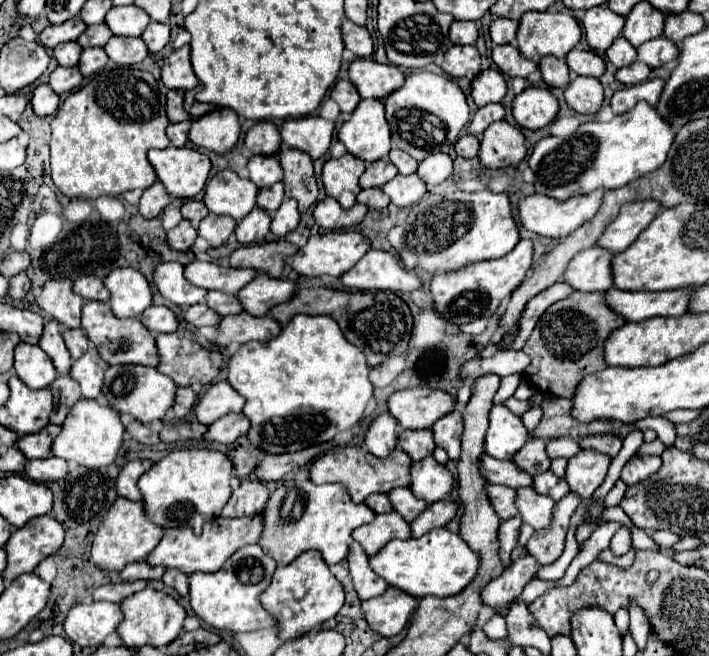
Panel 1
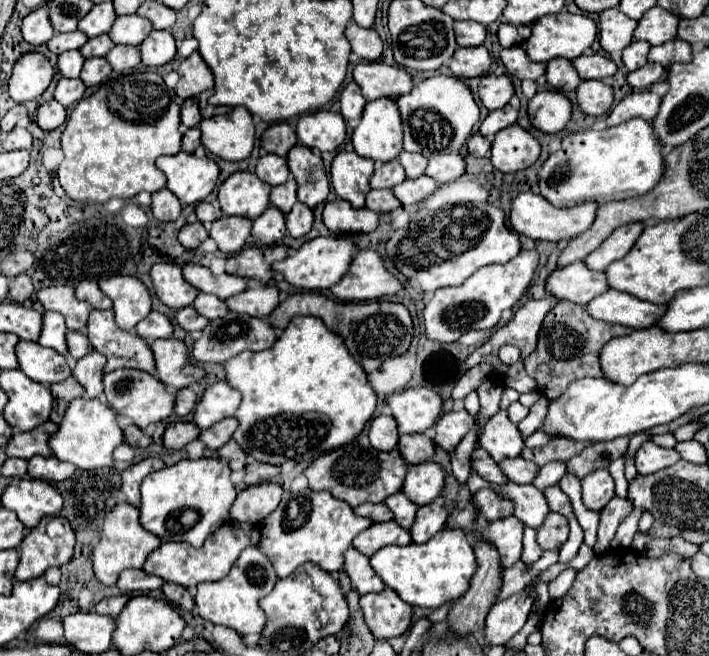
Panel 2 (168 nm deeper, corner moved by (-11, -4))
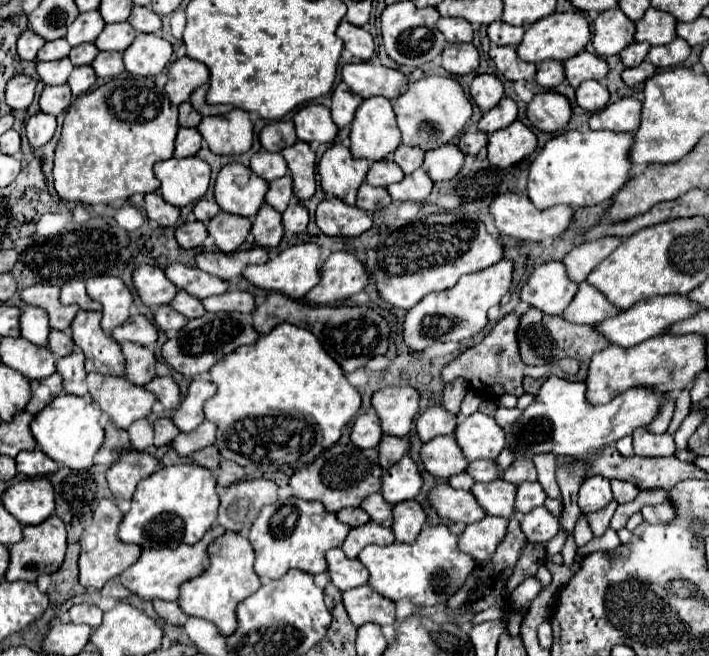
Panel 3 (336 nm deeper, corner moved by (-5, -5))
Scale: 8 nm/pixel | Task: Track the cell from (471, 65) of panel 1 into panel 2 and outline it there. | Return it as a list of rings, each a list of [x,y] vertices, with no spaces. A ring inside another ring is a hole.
[[[483,45],[481,47],[467,47],[467,49],[459,47],[451,59],[451,65],[449,65],[453,75],[459,79],[487,75],[489,67],[491,67],[491,57]]]

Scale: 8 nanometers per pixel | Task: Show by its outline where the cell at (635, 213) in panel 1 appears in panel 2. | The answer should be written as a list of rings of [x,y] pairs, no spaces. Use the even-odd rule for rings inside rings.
[[[639,221],[615,229],[615,233],[611,233],[611,237],[607,237],[607,241],[603,241],[603,245],[599,245],[599,249],[595,249],[583,261],[587,263],[589,269],[605,271],[609,263],[623,259],[633,249],[643,229],[645,229],[645,223],[639,223]]]

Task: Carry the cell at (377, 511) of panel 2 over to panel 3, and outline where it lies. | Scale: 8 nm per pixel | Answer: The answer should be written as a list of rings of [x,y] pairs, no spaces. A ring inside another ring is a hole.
[[[345,508],[345,510],[339,510],[335,516],[337,516],[337,520],[341,520],[343,524],[349,524],[351,528],[369,522],[369,516],[367,516],[361,508]]]

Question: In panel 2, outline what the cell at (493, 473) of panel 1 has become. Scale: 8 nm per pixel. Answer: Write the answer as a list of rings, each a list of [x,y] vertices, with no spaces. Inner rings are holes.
[[[475,449],[471,455],[471,467],[489,483],[493,485],[507,485],[507,477],[503,477],[503,471],[499,465],[491,459],[491,455],[485,449]]]

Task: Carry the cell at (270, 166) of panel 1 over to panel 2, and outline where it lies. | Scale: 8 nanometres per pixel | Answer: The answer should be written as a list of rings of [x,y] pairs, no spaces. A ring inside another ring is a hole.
[[[263,155],[259,161],[257,161],[257,177],[275,187],[275,185],[283,185],[289,177],[289,167],[287,167],[287,161],[283,157],[277,157],[277,155]]]

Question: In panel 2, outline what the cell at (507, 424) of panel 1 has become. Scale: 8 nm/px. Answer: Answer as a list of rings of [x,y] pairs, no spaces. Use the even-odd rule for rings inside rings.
[[[499,411],[487,421],[479,435],[479,443],[497,463],[509,457],[519,457],[525,447],[523,435],[507,417],[507,411]]]

